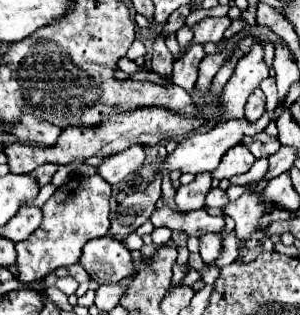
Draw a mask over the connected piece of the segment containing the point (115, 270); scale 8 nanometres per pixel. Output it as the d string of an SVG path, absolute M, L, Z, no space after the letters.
M105 235L101 239L93 239L85 243L79 261L93 281L101 283L119 283L133 275L133 259L127 247Z

